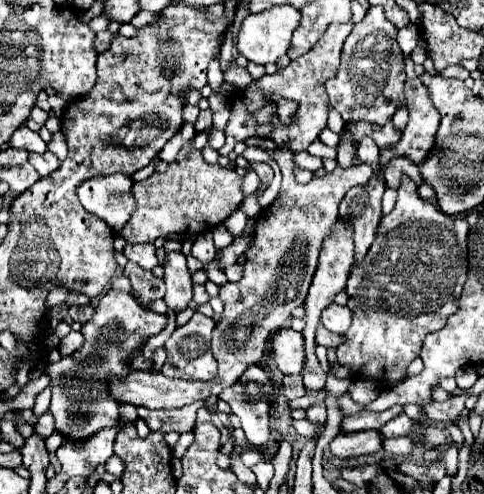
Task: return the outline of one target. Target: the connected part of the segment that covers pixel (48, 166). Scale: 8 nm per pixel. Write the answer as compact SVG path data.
M47 151L45 155L29 155L29 163L39 171L41 177L51 175L51 173L57 171L57 167L61 165L59 159L57 159L51 151Z

